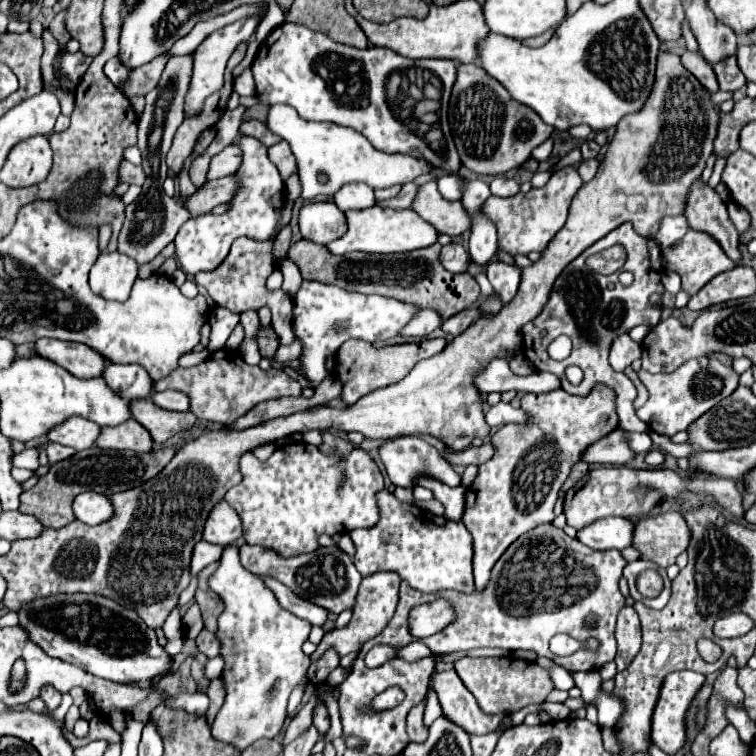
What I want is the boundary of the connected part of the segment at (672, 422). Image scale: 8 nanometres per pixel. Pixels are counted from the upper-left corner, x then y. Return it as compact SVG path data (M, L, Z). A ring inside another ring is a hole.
M713 356L691 358L671 374L651 374L639 370L637 376L649 390L649 400L637 410L637 416L653 432L663 436L675 436L677 432L687 430L691 422L695 422L701 414L719 404L723 398L733 394L733 390L739 386L739 374Z

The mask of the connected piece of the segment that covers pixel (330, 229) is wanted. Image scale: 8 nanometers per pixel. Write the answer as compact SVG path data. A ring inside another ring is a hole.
M307 202L299 212L299 230L305 240L327 244L347 230L345 214L333 202Z

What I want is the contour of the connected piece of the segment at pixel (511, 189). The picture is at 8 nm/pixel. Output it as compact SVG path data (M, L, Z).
M495 178L491 182L491 194L495 196L515 196L519 192L519 184L513 178Z

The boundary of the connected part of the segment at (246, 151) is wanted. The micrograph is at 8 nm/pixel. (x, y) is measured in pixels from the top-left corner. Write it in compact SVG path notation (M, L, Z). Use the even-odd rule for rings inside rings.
M241 136L239 146L243 150L243 164L235 176L239 178L241 190L231 200L231 210L223 216L207 214L191 218L179 228L175 238L175 254L187 274L197 274L199 270L215 270L215 266L219 266L219 262L223 262L223 258L229 254L235 238L251 236L255 240L267 240L279 222L279 210L283 208L285 198L283 178L267 158L267 148L259 140Z

